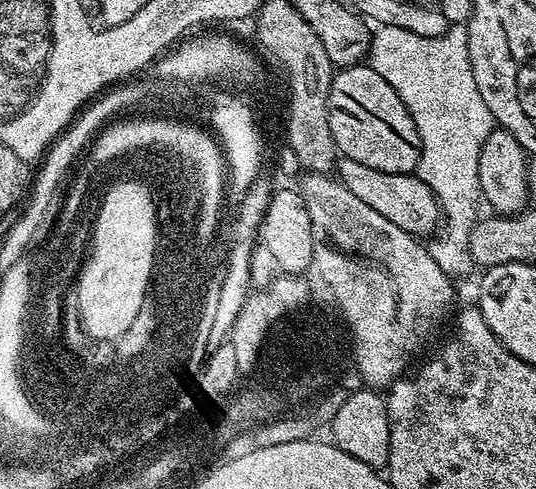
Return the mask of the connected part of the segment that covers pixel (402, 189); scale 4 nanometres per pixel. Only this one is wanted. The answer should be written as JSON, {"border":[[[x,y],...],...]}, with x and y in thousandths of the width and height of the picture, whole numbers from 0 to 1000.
{"border":[[[636,325],[631,335],[631,366],[646,380],[646,389],[653,389],[653,397],[675,405],[675,413],[705,429],[713,446],[728,446],[728,454],[772,485],[804,485],[823,456],[821,425],[813,419],[802,380],[795,380],[795,372],[787,372],[774,356],[720,356],[713,348],[690,348],[690,339],[675,339],[659,327]]]}

